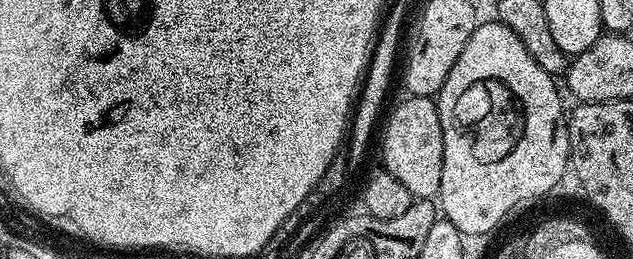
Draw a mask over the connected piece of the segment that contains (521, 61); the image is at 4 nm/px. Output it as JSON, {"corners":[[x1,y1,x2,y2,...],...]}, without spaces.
{"corners":[[498,21,480,22,476,26,473,37,469,37,469,45,465,45,465,49,461,49,461,57,457,57,457,65,453,65,453,69,449,69,449,77,445,79,445,85,437,96,439,116,441,117,441,133,443,134,443,168,441,169,441,185,439,186,437,203,445,218,453,225,457,225,457,229,463,232,464,236,487,235,491,230,494,232,500,226,498,223,514,207,522,208,543,194,552,194,555,191,554,187,562,181,563,174,566,171,568,174,571,142,567,136,567,119,564,118,563,99,559,96,555,83,556,80,553,76,541,65,537,65,537,61,531,56,529,49,525,49,525,45,521,45,521,37,517,37,517,33,513,33,513,29,509,29]]}

